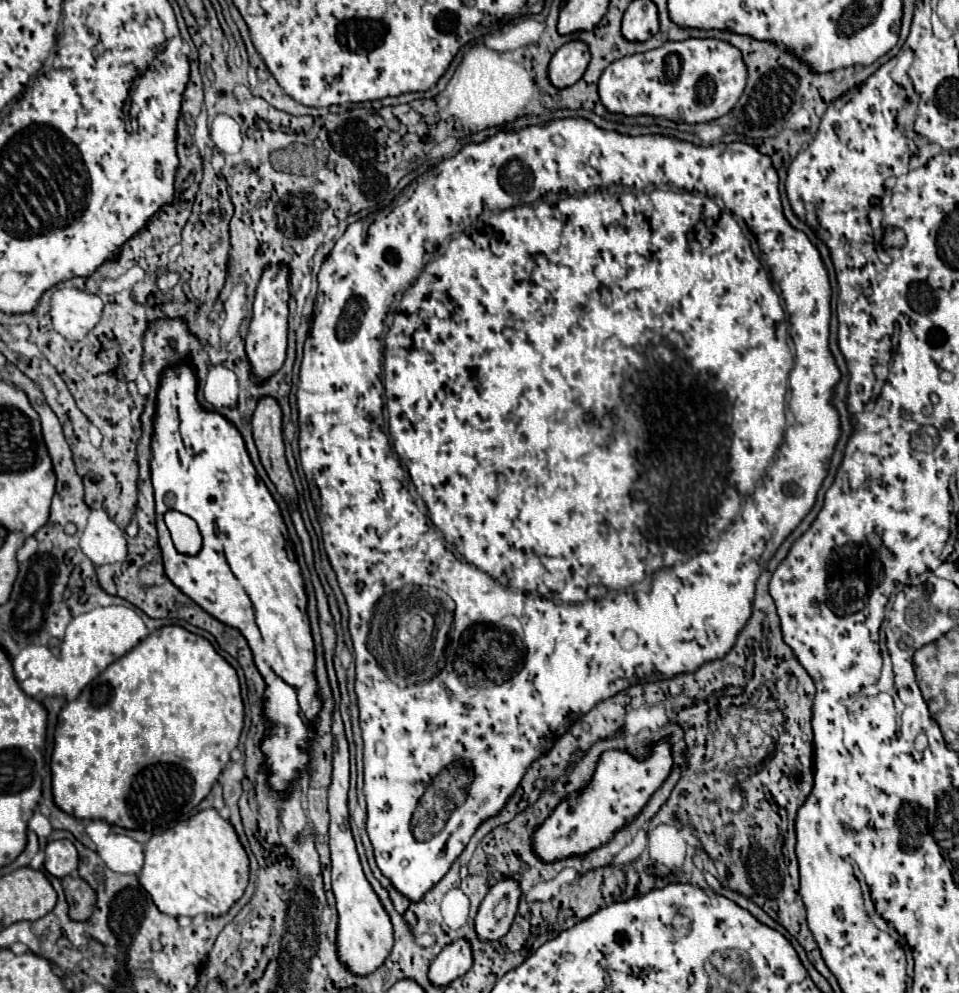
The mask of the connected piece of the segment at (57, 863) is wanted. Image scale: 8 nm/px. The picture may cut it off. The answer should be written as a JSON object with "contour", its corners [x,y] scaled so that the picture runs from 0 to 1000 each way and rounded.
{"contour":[[[71,845],[52,847],[48,851],[46,859],[48,859],[48,865],[46,865],[48,877],[60,885],[65,885],[81,875],[81,857],[79,857],[77,849]]]}

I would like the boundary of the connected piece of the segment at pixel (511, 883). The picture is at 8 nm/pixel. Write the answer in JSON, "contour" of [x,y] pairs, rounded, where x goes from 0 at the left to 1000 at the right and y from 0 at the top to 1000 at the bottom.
{"contour":[[[519,885],[505,903],[496,921],[496,940],[505,948],[521,946],[530,940],[542,907],[544,895],[538,885]]]}

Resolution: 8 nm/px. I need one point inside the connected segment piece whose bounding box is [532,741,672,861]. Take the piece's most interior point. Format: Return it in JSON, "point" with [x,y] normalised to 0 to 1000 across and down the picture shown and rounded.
{"point":[649,791]}

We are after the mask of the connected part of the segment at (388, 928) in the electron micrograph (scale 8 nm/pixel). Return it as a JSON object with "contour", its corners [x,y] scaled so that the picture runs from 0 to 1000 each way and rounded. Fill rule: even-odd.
{"contour":[[[355,718],[346,720],[346,740],[348,740],[348,764],[346,764],[346,789],[342,795],[342,819],[344,819],[344,859],[346,859],[346,897],[352,913],[352,960],[355,968],[371,982],[384,982],[394,976],[405,960],[409,958],[409,930],[398,913],[398,907],[390,899],[388,891],[382,887],[377,869],[371,857],[371,849],[363,829],[363,746],[359,740],[359,730]]]}

